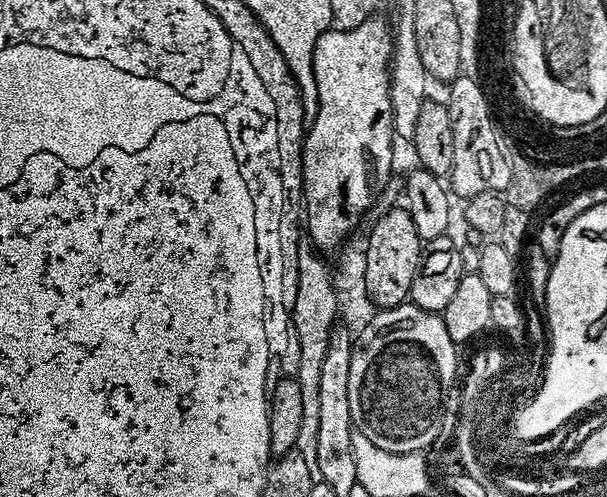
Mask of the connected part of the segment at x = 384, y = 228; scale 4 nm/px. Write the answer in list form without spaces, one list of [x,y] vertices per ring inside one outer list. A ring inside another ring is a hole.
[[[392,206],[389,212],[372,228],[372,233],[367,233],[369,252],[366,254],[366,289],[377,309],[400,308],[412,299],[412,287],[414,278],[420,272],[420,265],[426,255],[425,241],[420,239],[418,226],[414,226],[414,218],[408,212],[407,207]]]

